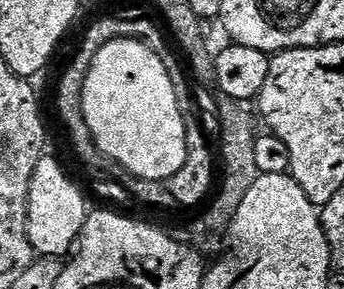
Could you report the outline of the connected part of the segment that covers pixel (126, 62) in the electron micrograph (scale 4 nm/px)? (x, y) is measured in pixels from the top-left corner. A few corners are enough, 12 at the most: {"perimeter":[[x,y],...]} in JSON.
{"perimeter":[[145,42],[104,44],[82,93],[111,163],[165,183],[186,159],[176,83]]}

